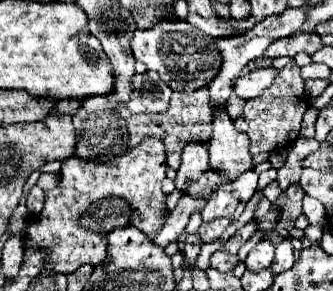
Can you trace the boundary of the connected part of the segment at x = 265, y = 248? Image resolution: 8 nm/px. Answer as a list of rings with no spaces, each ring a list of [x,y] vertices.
[[[262,238],[250,252],[246,258],[246,268],[248,270],[262,270],[268,268],[274,260],[274,242],[268,242],[268,238]]]

